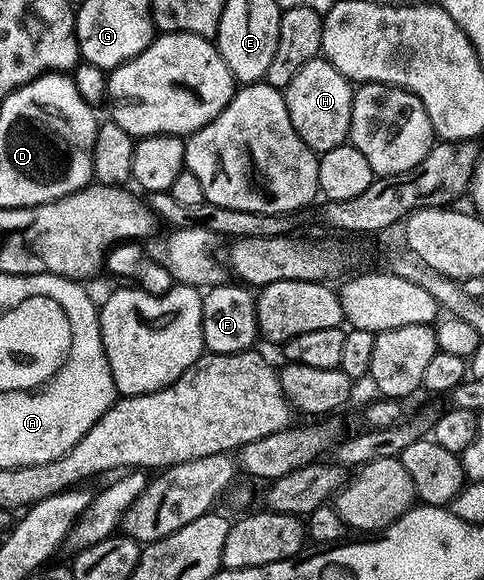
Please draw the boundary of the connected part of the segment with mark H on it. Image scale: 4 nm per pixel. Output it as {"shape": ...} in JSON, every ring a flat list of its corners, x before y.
{"shape":[[316,58,305,62,297,74,293,74,285,89,289,118,293,122,293,130,301,139,313,132,319,132,319,154,328,152,344,143,351,131,351,97,352,81,334,68,325,58]]}

